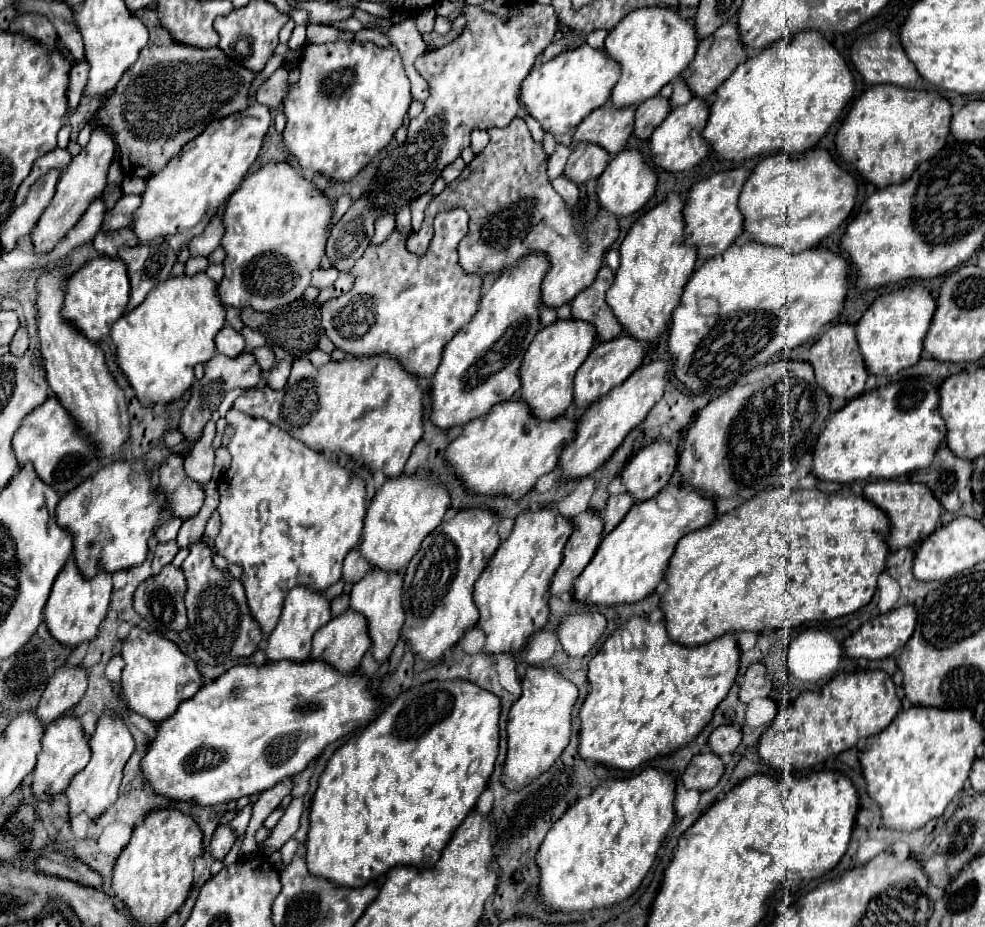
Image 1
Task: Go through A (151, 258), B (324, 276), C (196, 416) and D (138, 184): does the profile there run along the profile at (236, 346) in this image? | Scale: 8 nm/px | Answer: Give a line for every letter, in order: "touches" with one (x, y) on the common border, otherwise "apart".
A: apart
B: apart
C: touches (229, 356)
D: apart

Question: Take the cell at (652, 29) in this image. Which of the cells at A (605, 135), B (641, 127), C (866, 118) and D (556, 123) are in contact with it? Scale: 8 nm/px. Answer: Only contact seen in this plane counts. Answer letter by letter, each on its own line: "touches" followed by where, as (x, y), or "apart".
A: touches (622, 106)
B: touches (647, 99)
C: apart
D: touches (619, 74)

